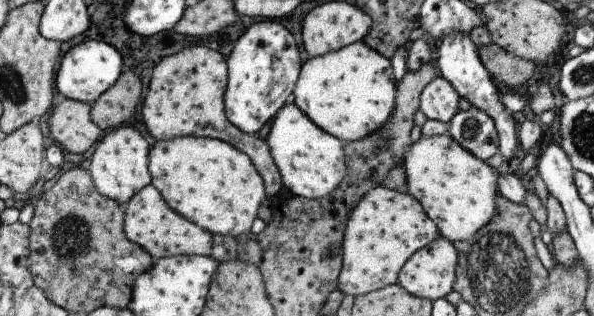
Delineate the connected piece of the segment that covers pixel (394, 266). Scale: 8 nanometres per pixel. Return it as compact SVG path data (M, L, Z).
M382 185L373 187L370 191L367 191L351 209L349 213L349 218L347 219L345 230L343 231L343 237L341 239L341 268L339 274L337 275L337 289L342 293L342 295L352 295L359 296L365 293L370 293L371 291L380 289L381 287L396 284L397 283L397 273L400 271L402 264L412 255L417 252L418 249L428 245L434 238L438 237L439 233L436 229L435 223L425 214L422 206L416 201L415 197L412 197L408 193L400 193L399 191L389 190L387 187Z

